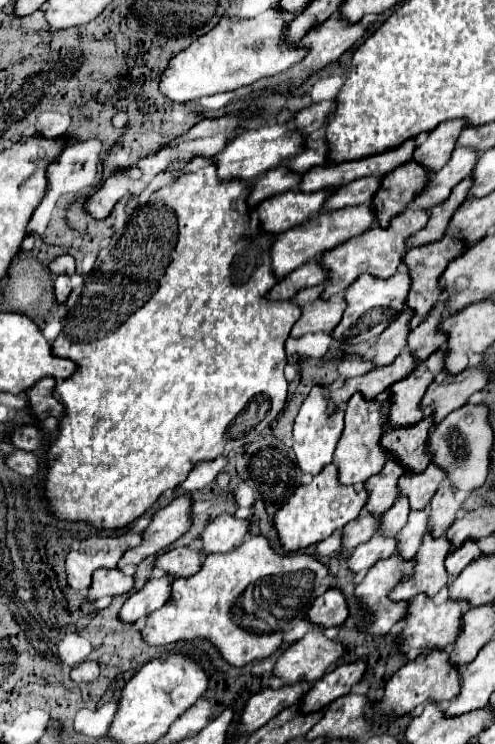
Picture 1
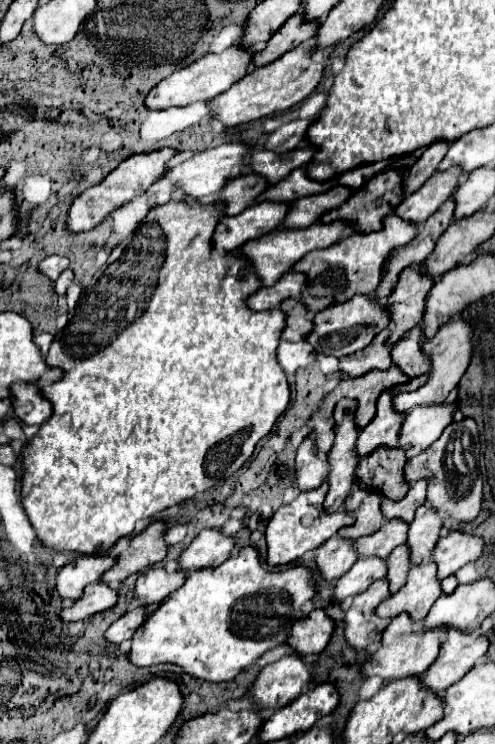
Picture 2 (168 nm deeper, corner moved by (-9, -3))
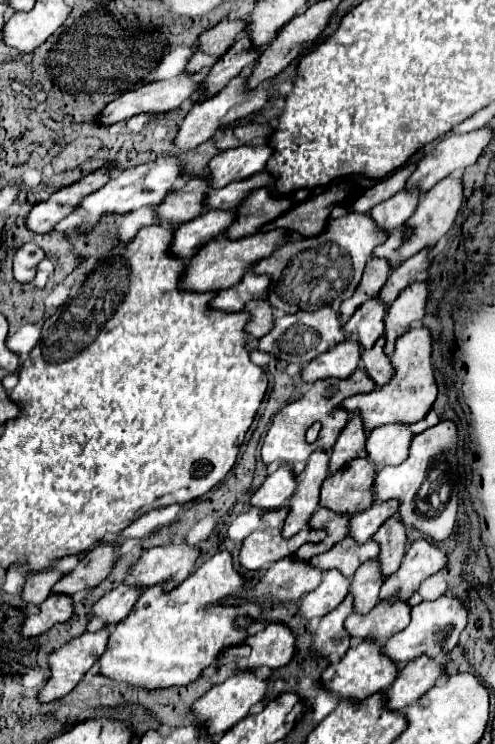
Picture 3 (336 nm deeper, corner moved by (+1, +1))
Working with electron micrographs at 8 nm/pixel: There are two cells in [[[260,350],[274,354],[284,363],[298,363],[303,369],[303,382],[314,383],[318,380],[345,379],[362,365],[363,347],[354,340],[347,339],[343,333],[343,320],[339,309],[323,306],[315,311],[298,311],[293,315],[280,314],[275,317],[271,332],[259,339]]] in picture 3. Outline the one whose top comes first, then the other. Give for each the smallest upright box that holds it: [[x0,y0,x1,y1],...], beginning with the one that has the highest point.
[[258,306,347,367],[301,339,363,383]]

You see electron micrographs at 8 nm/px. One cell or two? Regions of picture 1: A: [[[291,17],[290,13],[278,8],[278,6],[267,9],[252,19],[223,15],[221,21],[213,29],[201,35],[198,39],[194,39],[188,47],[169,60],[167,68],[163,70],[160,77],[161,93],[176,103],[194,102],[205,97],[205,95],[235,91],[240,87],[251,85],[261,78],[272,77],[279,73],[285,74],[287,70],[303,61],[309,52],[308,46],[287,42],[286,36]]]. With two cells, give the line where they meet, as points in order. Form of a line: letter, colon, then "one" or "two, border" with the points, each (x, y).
A: one

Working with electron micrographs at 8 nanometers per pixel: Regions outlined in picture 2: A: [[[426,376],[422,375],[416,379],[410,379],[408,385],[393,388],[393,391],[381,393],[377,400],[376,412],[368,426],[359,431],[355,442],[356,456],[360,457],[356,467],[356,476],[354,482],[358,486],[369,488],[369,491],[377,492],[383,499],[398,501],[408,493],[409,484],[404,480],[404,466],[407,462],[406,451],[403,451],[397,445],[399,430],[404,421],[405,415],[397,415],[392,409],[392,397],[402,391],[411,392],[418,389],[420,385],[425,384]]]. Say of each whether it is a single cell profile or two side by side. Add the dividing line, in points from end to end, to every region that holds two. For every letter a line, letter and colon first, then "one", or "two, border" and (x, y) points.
A: two, border (397, 447), (377, 447), (361, 459)

